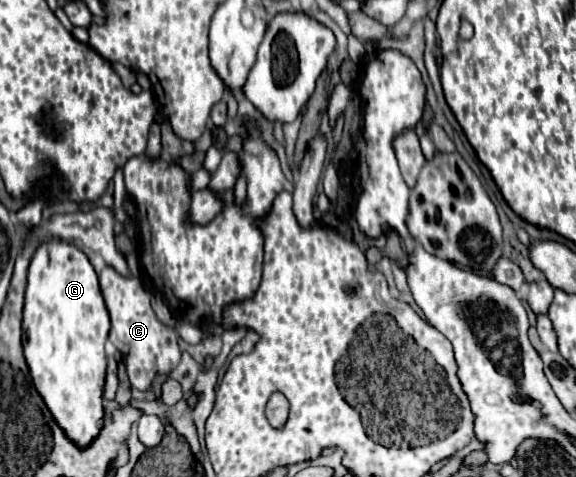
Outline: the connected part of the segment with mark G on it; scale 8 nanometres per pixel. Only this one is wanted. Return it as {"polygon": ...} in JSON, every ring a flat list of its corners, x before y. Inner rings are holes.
{"polygon":[[61,239,43,241,29,265,29,279,25,291,25,309,23,309,23,349,25,359,31,371,35,389,47,403,51,415,59,427,67,433,71,441,79,447,87,447,99,433,103,425,103,383,105,383,105,351,103,345,109,335,109,313,101,295,97,273,89,257,77,249,73,243]]}

